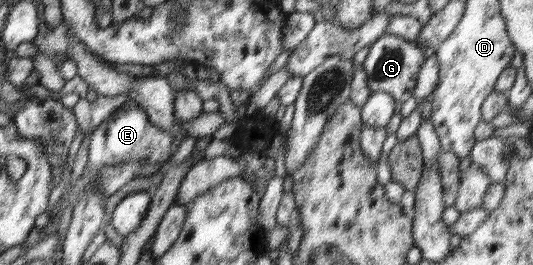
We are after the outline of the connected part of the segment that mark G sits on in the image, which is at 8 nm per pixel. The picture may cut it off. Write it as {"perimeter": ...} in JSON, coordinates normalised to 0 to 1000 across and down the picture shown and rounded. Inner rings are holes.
{"perimeter":[[[717,132],[690,177],[690,211],[681,245],[689,275],[696,351],[726,343],[739,370],[743,404],[752,404],[779,340],[782,283],[797,226],[797,200],[788,177],[747,132]]]}

